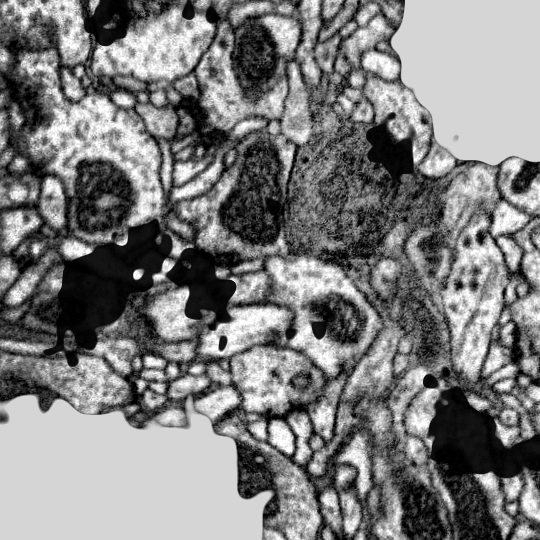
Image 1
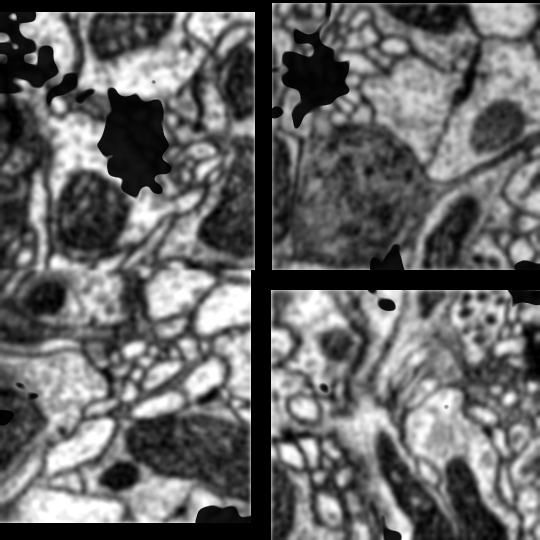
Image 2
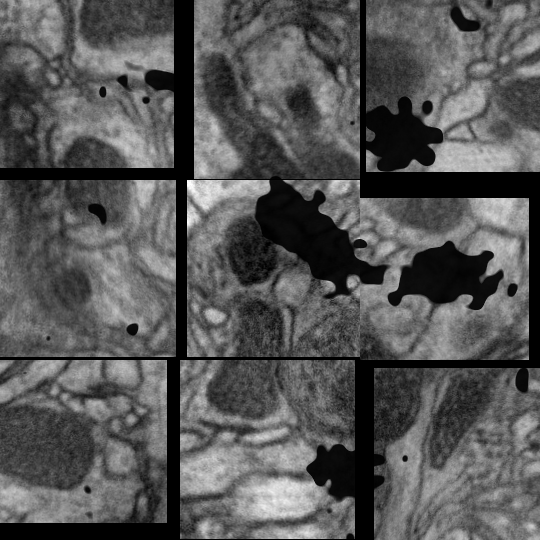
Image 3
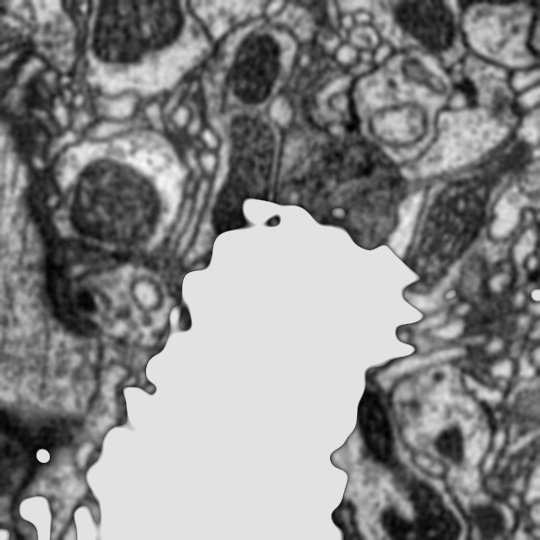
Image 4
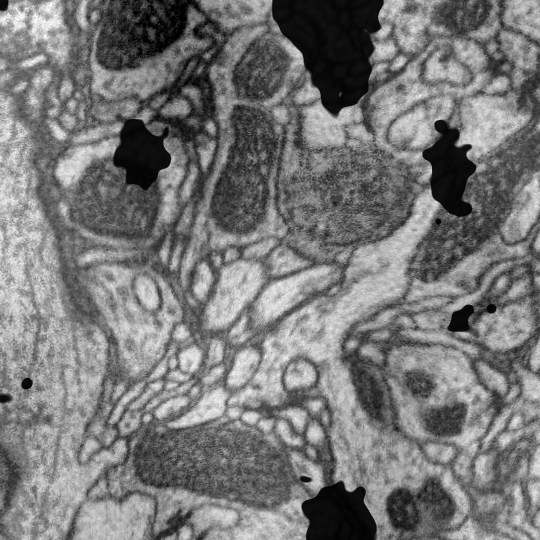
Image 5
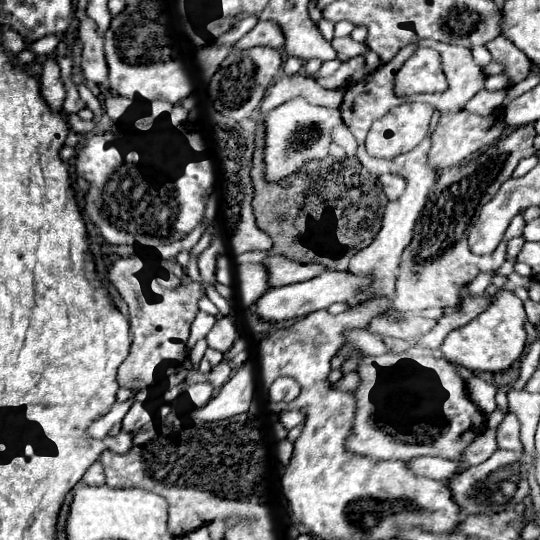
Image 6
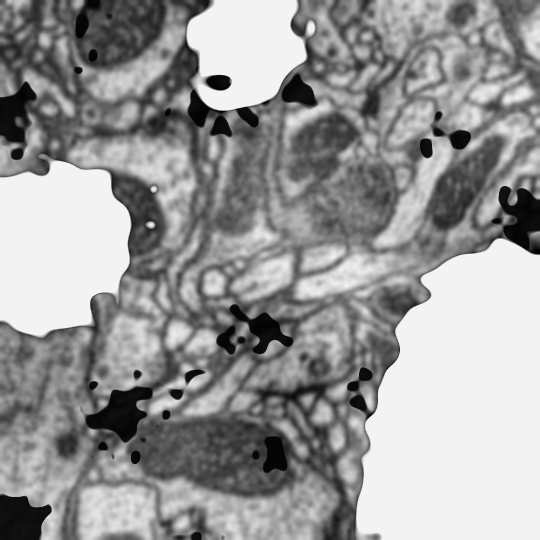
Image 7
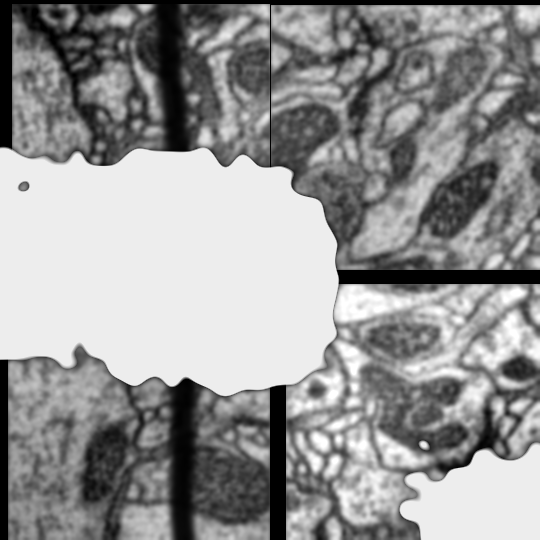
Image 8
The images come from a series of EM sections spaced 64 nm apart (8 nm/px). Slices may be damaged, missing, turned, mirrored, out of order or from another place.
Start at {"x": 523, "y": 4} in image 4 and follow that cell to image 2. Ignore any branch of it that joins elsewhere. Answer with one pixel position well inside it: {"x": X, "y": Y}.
{"x": 498, "y": 8}

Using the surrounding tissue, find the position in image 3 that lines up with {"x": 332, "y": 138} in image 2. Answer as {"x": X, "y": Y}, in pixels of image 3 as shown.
{"x": 328, "y": 310}

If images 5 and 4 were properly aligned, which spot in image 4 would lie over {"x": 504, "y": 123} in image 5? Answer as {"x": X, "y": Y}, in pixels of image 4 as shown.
{"x": 480, "y": 135}

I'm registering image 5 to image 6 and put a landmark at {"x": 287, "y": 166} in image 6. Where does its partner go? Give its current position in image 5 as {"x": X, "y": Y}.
{"x": 306, "y": 157}

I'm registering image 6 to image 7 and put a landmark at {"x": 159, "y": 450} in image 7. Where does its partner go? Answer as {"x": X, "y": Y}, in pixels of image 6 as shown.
{"x": 174, "y": 455}

